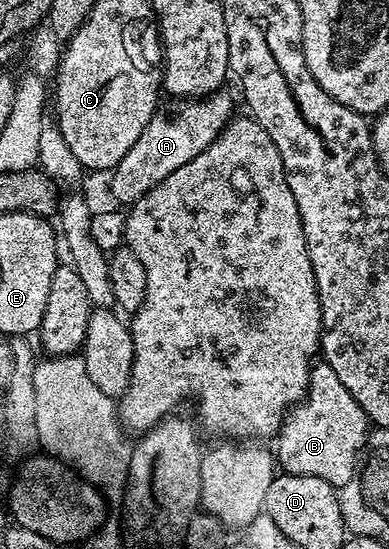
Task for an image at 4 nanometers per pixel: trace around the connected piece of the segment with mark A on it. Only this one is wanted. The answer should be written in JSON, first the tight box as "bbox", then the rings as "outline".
{"bbox":[110,90,237,206],"outline":[[[227,90],[210,92],[202,98],[191,98],[176,116],[166,120],[163,114],[156,115],[155,119],[141,130],[141,138],[133,142],[133,146],[117,162],[117,166],[110,173],[111,192],[124,206],[130,206],[136,200],[140,200],[153,186],[165,182],[173,170],[185,166],[185,162],[193,162],[201,150],[208,148],[219,137],[219,131],[227,126],[227,123],[236,115],[237,109],[231,101]]]}

